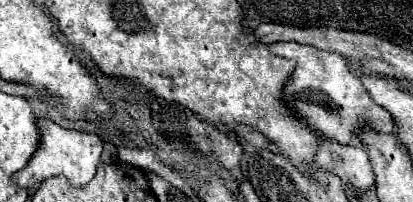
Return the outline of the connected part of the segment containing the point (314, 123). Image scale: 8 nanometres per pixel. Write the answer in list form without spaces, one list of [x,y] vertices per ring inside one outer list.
[[[275,42],[269,46],[269,52],[281,58],[297,60],[293,74],[283,88],[283,100],[297,112],[299,118],[307,122],[311,130],[319,132],[319,136],[325,136],[339,144],[357,144],[359,132],[365,128],[397,136],[395,118],[385,108],[375,104],[363,86],[363,78],[351,70],[347,58],[297,42]]]

